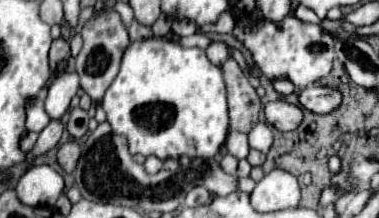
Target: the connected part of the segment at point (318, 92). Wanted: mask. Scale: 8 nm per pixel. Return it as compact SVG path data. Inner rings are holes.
M307 87L299 91L299 103L301 107L313 111L313 113L331 113L341 101L339 91L329 87Z

